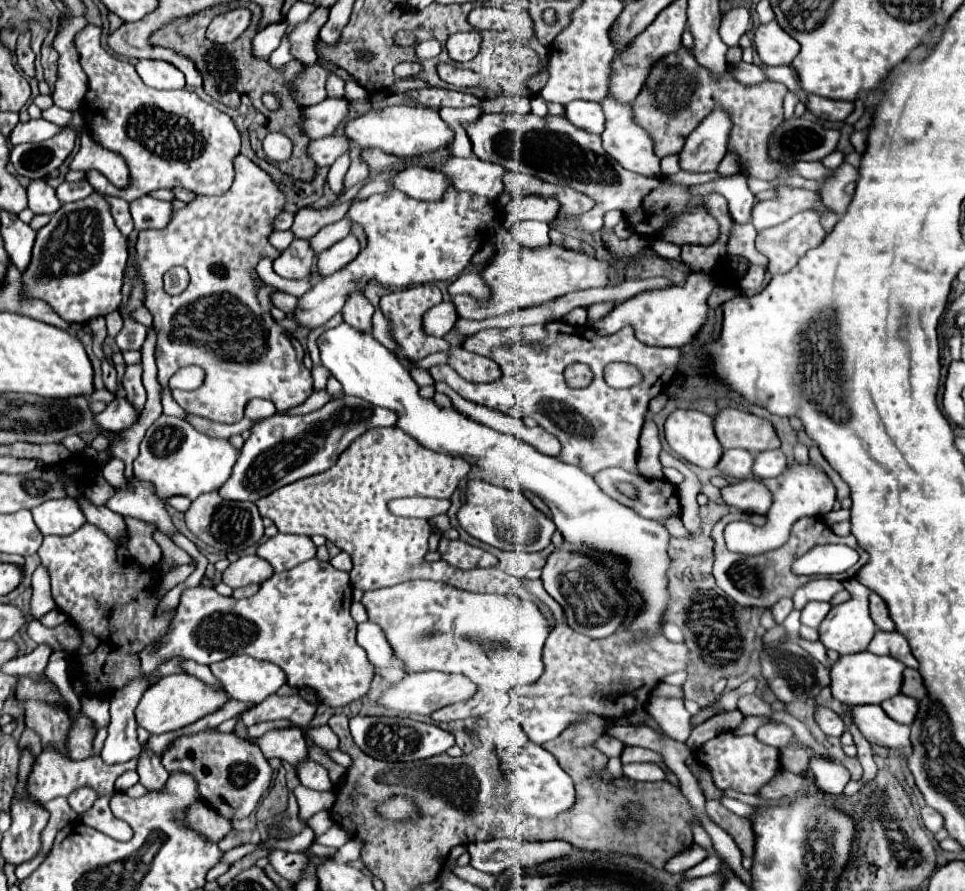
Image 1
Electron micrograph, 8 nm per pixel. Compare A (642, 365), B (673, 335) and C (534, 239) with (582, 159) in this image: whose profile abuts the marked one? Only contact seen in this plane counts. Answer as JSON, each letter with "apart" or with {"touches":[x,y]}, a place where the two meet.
{"A":"apart","B":{"touches":[701,272]},"C":"apart"}

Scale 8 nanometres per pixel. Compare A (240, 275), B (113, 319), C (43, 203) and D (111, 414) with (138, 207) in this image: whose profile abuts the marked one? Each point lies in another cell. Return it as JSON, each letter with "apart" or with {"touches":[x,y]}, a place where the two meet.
{"A":{"touches":[162,228]},"B":"apart","C":"apart","D":"apart"}

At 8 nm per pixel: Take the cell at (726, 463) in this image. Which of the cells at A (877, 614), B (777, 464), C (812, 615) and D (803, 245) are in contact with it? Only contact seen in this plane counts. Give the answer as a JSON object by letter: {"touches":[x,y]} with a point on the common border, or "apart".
{"A":"apart","B":{"touches":[752,465]},"C":"apart","D":"apart"}

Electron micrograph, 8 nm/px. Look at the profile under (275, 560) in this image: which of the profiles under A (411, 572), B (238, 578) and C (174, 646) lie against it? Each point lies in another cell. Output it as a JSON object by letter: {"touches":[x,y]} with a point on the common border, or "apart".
{"A":{"touches":[295,534]},"B":{"touches":[267,561]},"C":{"touches":[295,565]}}

